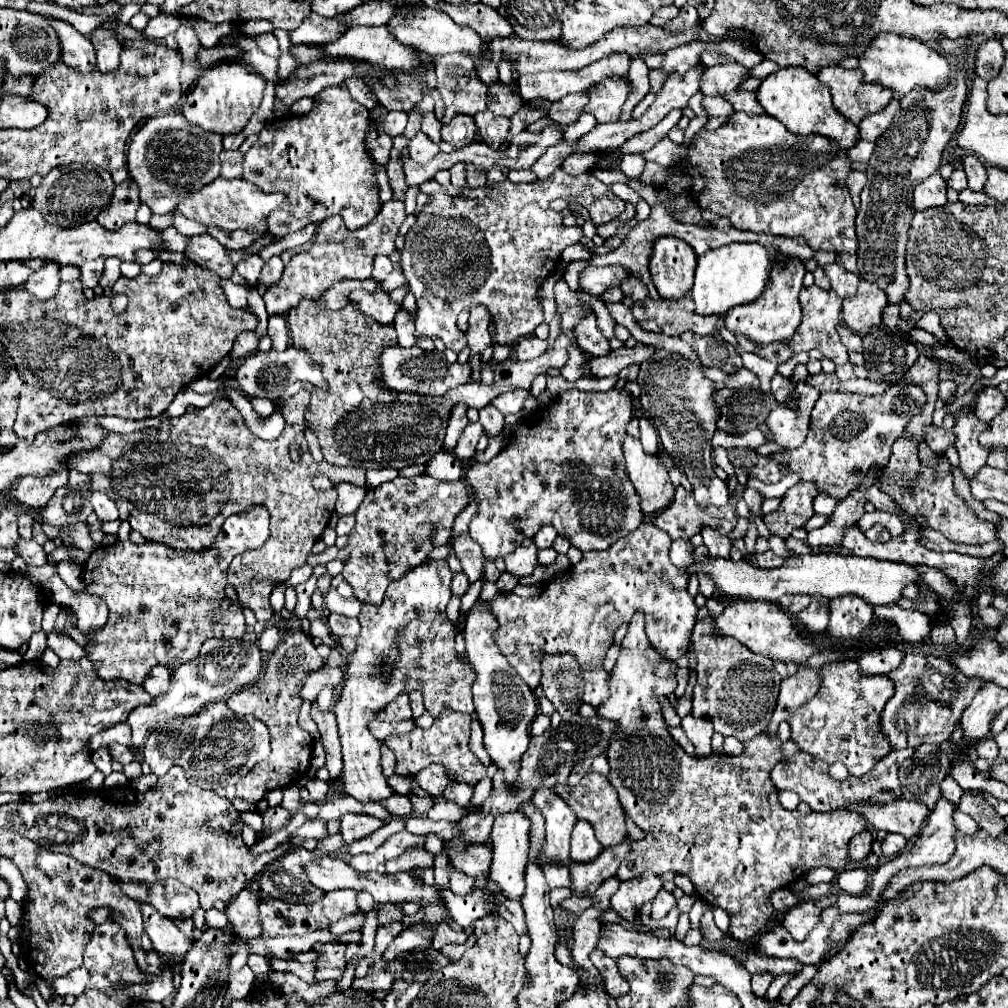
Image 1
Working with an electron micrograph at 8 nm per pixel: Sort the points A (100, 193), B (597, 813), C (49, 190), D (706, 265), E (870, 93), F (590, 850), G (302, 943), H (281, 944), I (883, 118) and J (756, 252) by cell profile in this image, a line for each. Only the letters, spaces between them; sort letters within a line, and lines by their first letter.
A C
B
D J
E
F
G H
I

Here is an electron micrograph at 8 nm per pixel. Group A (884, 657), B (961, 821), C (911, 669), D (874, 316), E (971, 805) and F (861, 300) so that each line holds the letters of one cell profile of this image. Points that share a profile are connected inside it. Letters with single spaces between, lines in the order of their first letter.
A
B
C
D F
E

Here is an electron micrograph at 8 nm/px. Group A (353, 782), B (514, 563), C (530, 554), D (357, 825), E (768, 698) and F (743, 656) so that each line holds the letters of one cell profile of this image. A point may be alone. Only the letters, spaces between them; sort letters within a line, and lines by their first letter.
A
B C
D
E F

